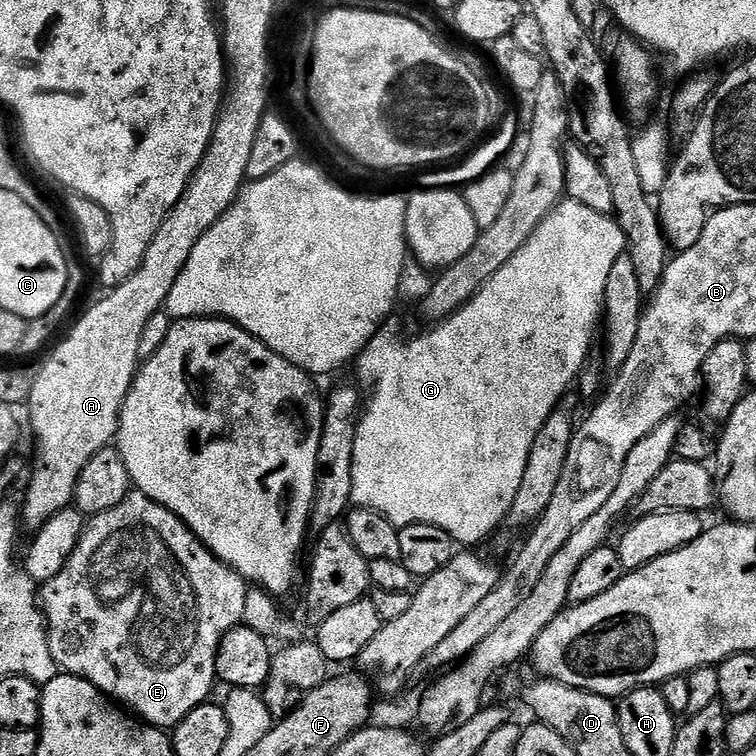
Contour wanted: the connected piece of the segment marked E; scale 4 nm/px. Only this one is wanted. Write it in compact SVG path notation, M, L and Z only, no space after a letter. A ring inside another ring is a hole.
M132 490L121 504L91 517L85 523L78 546L74 550L74 554L70 554L66 566L62 566L62 570L58 574L54 574L54 578L39 585L38 603L44 613L44 623L48 628L50 654L54 658L57 669L63 670L69 676L81 676L103 695L115 701L117 705L123 706L125 709L133 708L133 710L128 710L135 713L145 725L161 730L171 730L176 727L178 722L182 722L182 718L186 718L186 714L190 714L190 710L205 703L211 697L208 695L211 694L212 687L217 687L216 655L218 646L225 634L241 623L248 589L249 585L246 581L213 555L208 547L173 512L166 510L158 502L146 498L141 492Z

